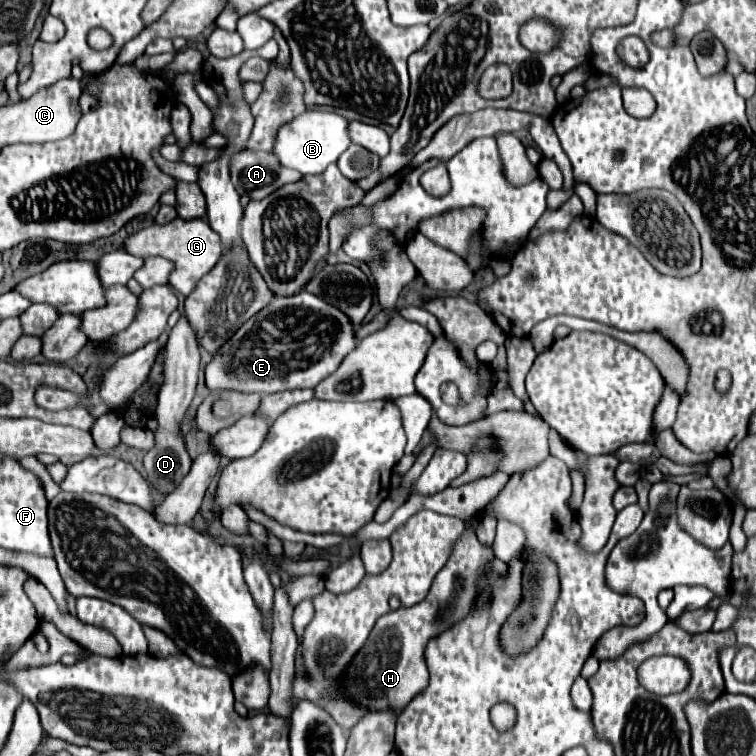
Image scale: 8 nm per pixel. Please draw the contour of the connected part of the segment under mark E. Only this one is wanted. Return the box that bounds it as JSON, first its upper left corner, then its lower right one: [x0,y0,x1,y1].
[205,289,355,393]

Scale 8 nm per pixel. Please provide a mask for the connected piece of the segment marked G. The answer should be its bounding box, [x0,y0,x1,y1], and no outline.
[123,217,221,295]

